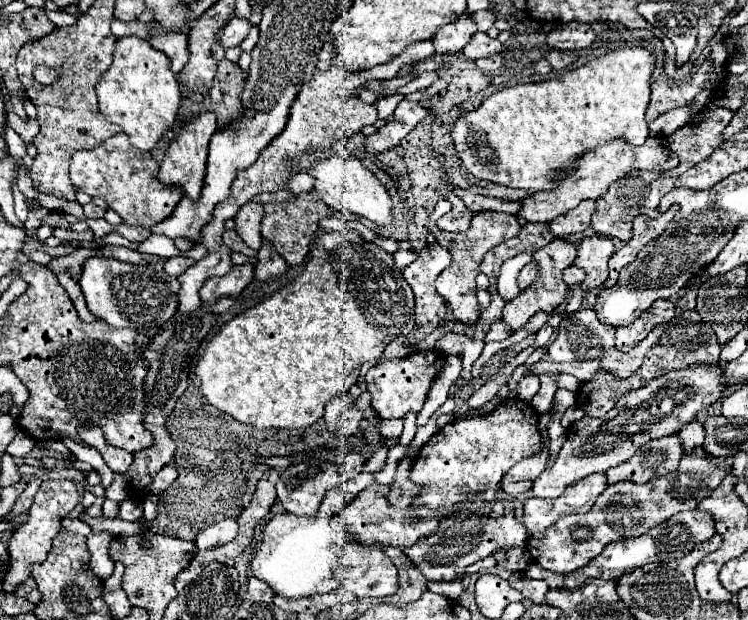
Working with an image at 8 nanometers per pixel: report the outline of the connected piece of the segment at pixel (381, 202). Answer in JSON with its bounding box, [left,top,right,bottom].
[308,155,392,225]

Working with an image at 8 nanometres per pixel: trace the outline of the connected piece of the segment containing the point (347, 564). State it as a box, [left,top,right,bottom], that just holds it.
[250,473,398,599]

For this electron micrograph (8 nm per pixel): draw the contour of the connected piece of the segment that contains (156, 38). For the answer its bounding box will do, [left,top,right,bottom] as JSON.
[148,33,188,75]

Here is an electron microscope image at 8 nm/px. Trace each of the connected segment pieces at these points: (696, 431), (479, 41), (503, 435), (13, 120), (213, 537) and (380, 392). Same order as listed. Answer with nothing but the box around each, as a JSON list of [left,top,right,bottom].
[[676,419,710,457],[462,33,506,61],[410,399,542,517],[6,109,38,145],[196,517,238,551],[366,351,446,419]]

